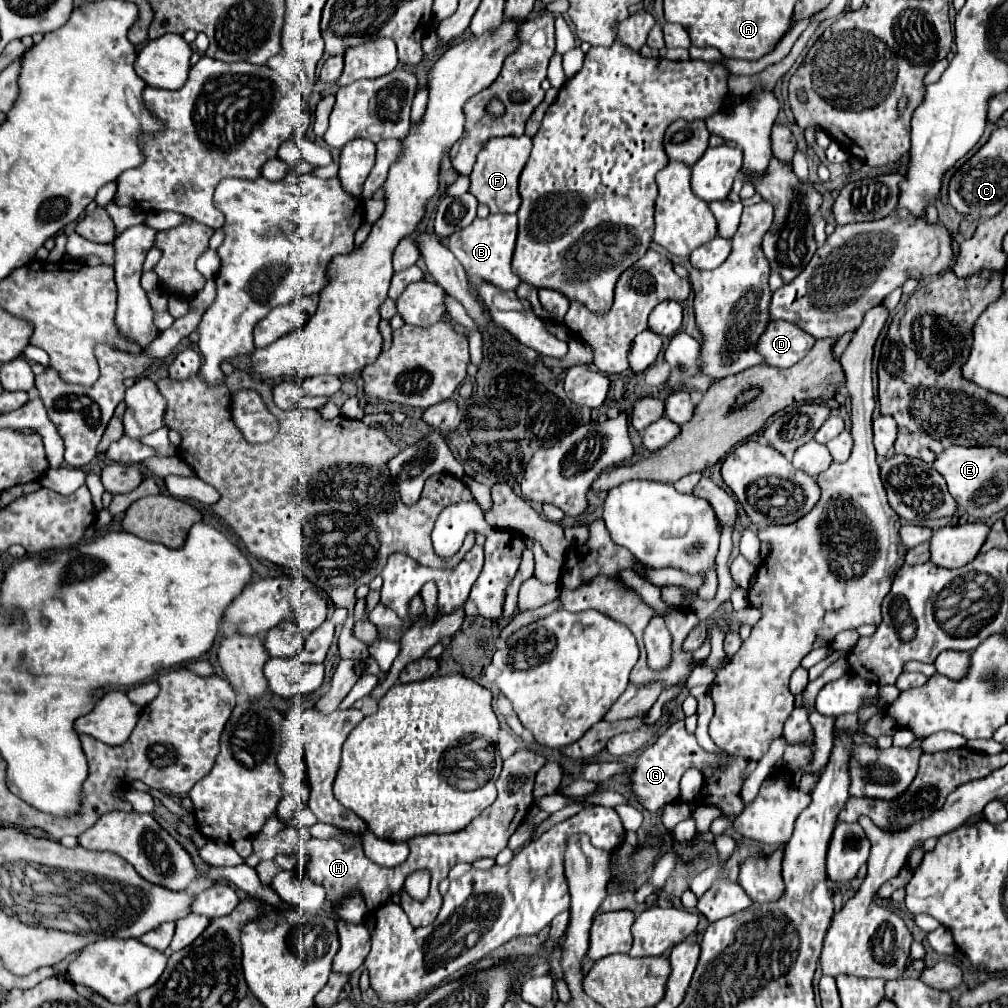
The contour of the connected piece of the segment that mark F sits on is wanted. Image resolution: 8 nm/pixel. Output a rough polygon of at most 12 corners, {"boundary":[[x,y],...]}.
{"boundary":[[490,138],[470,194],[492,214],[520,206],[518,178],[532,138]]}

